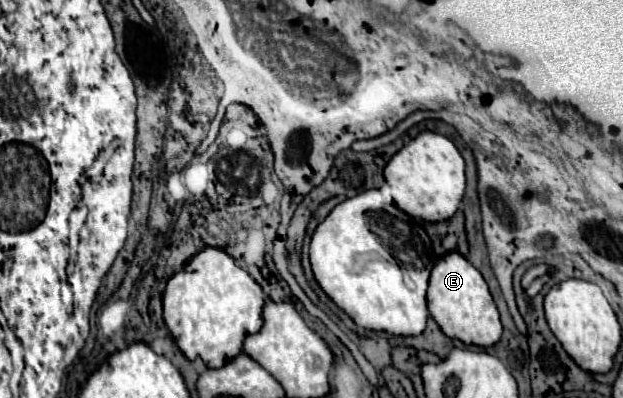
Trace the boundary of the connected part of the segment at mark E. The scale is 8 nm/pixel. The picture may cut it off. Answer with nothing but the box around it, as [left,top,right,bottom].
[427,252,501,348]

